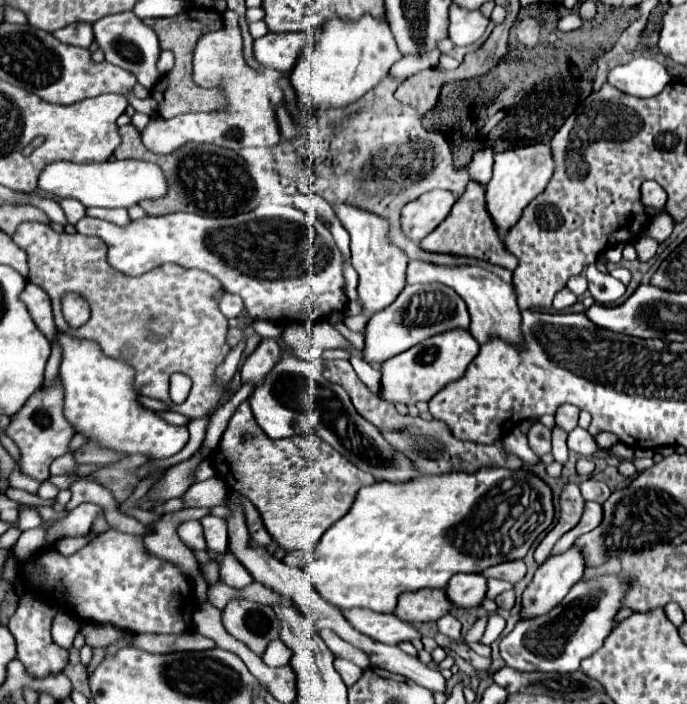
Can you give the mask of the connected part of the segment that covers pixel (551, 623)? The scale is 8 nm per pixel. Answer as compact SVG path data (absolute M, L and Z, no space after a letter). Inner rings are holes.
M600 576L588 582L578 582L572 586L568 596L552 608L548 614L534 620L522 620L516 628L502 638L500 656L506 666L520 672L574 672L580 668L580 660L594 654L604 638L614 628L614 614L622 608L622 596L628 590L628 582L616 576Z

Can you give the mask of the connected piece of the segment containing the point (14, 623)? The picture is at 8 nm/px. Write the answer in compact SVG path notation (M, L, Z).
M26 594L20 598L16 614L10 618L8 630L16 638L16 646L18 646L16 658L24 664L24 668L28 668L28 674L32 674L34 678L46 678L48 674L58 674L68 664L68 650L60 648L50 636L50 624L56 612L58 612L56 606L50 606L44 600Z

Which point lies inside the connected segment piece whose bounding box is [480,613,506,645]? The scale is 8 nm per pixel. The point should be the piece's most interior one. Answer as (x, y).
(496, 624)

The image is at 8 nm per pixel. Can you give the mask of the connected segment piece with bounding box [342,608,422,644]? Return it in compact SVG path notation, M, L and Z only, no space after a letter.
M364 608L342 610L342 614L358 632L362 632L378 642L384 642L384 644L400 644L406 640L422 638L418 628L400 620L394 614L378 614L378 612L364 610Z

